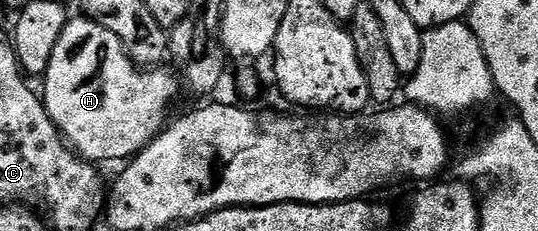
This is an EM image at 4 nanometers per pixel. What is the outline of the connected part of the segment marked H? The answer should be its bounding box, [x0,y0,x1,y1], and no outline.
[42,16,178,162]

